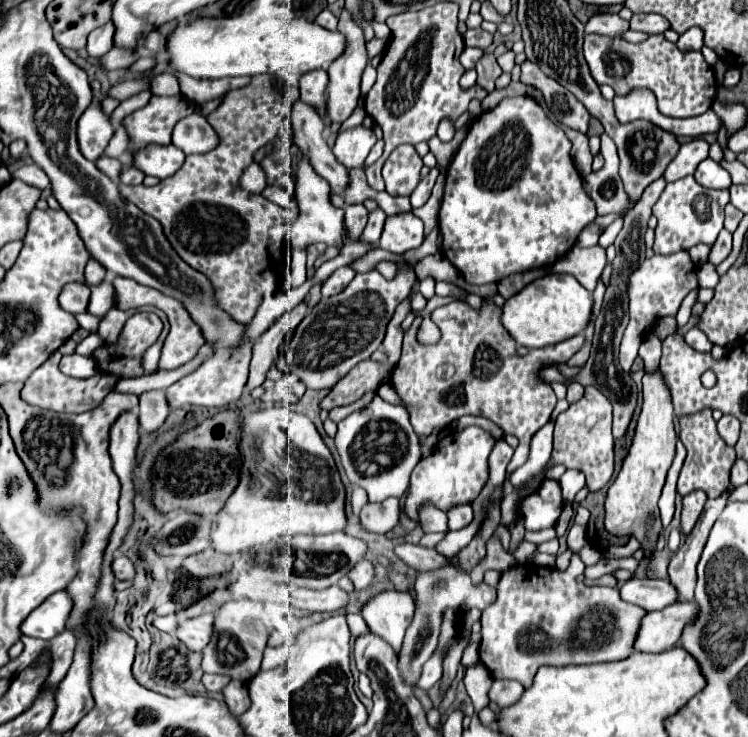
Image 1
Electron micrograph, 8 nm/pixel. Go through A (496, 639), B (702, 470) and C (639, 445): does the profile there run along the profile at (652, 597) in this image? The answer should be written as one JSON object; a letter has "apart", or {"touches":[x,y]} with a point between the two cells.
{"A":{"touches":[630,603]},"B":"apart","C":{"touches":[651,555]}}

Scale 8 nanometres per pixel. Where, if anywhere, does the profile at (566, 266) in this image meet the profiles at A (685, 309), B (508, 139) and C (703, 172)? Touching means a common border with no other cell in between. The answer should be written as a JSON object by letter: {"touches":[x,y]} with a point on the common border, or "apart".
{"A":"apart","B":{"touches":[564,255]},"C":"apart"}

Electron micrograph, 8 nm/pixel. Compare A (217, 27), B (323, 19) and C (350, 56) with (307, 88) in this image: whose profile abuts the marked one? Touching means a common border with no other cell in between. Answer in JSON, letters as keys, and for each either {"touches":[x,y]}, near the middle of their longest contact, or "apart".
{"A":{"touches":[314,70]},"B":"apart","C":{"touches":[326,96]}}

